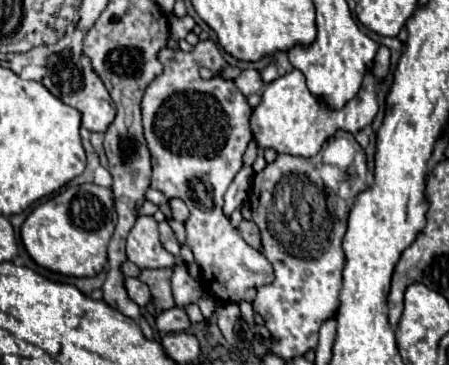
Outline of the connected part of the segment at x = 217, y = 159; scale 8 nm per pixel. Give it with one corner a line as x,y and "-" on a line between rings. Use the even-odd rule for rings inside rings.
208,39
208,41
198,41
192,53
184,51
172,51
172,49
162,49
160,51
160,61
164,65
164,73
150,83
150,87
144,93
142,99
142,117
144,117
144,135
148,141
148,149
152,153
152,187
162,191
164,195
180,197
188,209
190,217
184,223
186,227
186,243
194,253
196,263
202,269
200,283
202,289
212,295
220,303
242,303
242,301
254,301
256,297
256,287
268,285
274,279
272,265
268,259
252,249
240,235
236,227
232,227
230,219
224,215
222,205
224,205
224,193
228,185
232,183
234,175
242,167
242,155
252,139
250,131
250,115
252,109
246,101
246,97
238,91
234,81
224,79
222,71
228,67
226,59
222,57
220,49
-
208,67
216,75
212,79
202,79
200,69

